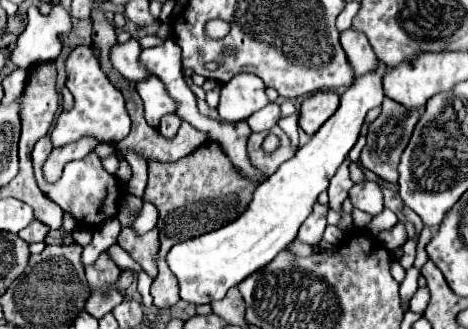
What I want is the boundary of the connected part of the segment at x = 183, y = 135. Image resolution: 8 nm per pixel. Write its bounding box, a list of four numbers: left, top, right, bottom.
[117,91,205,163]

